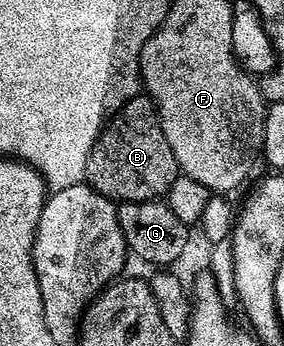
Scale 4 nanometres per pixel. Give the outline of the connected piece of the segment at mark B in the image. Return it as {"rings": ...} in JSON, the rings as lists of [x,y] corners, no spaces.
{"rings":[[[137,96],[104,123],[94,148],[90,148],[84,177],[87,185],[119,204],[163,199],[179,174],[180,166],[170,152],[170,144],[166,144],[155,102]]]}

